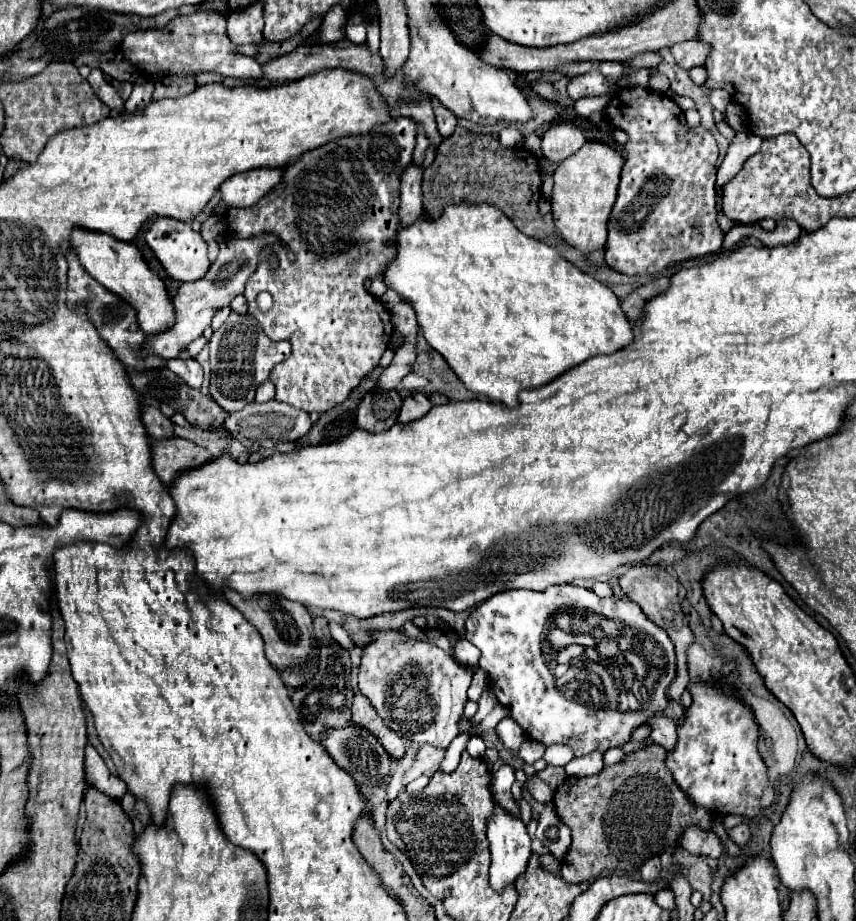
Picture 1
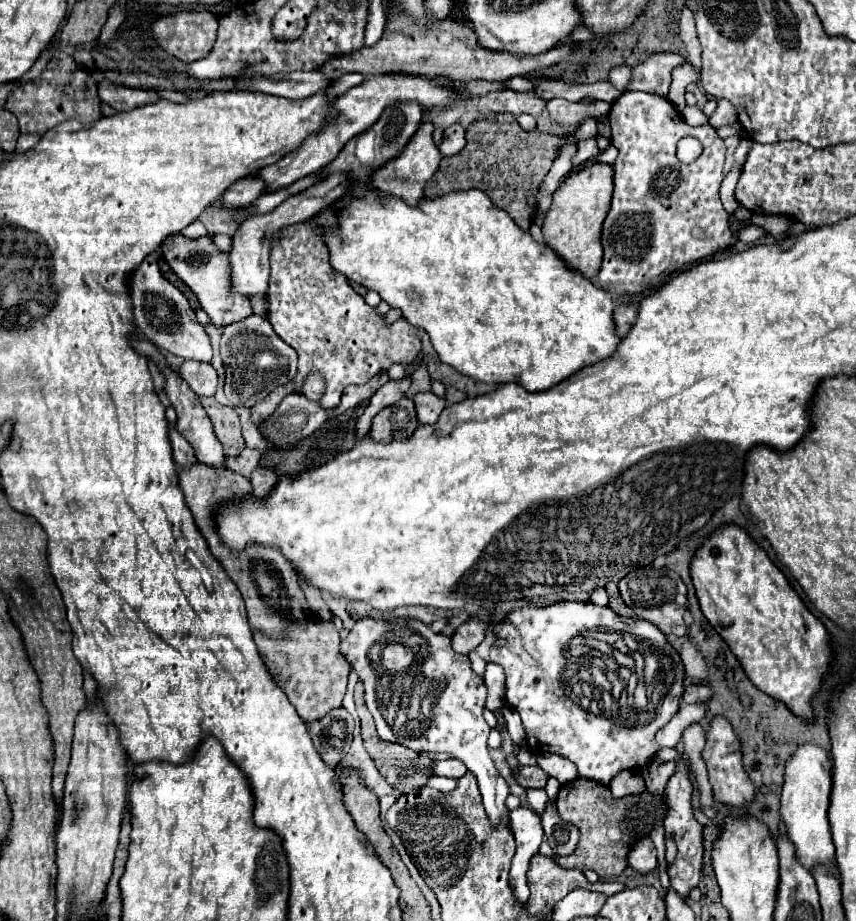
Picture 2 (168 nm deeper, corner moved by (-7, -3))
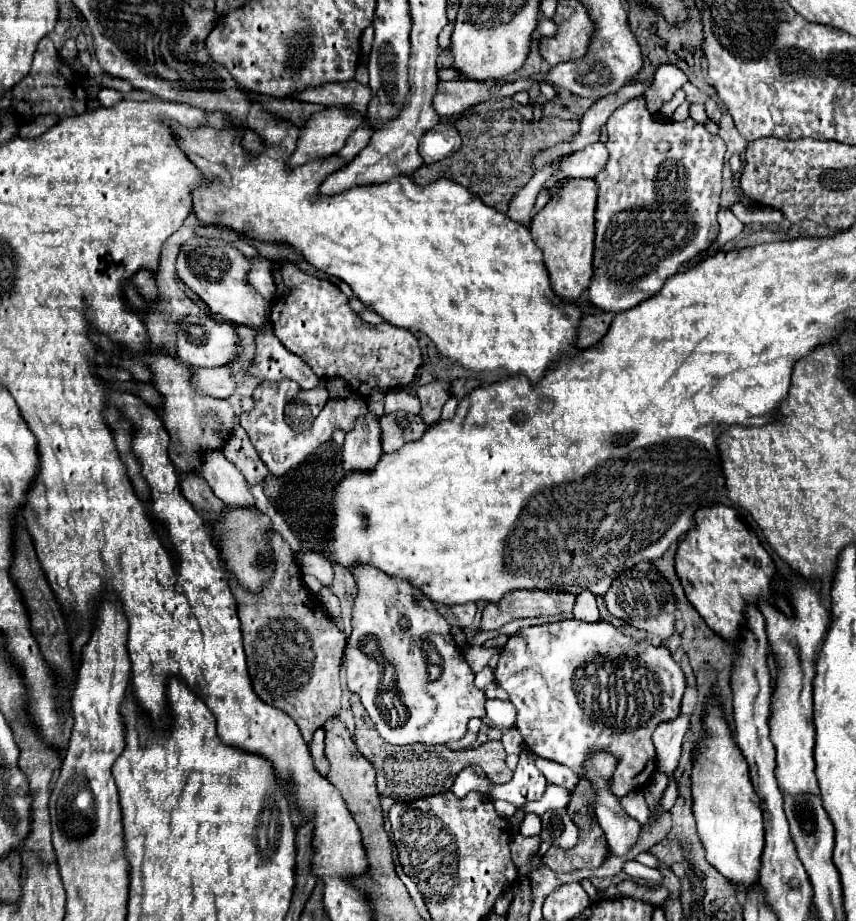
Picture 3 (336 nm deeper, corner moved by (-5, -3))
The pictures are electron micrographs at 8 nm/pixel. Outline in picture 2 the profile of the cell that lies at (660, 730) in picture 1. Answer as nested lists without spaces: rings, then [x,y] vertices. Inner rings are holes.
[[[680,756],[676,760],[676,772],[670,776],[668,784],[666,784],[666,802],[668,802],[668,816],[664,820],[664,830],[666,836],[674,840],[674,844],[678,846],[678,856],[674,860],[674,864],[668,868],[668,876],[672,882],[672,888],[686,900],[690,896],[690,890],[698,886],[700,878],[702,878],[702,856],[704,856],[704,846],[702,846],[702,826],[696,822],[694,814],[692,814],[692,782],[688,778],[688,760],[684,756]]]

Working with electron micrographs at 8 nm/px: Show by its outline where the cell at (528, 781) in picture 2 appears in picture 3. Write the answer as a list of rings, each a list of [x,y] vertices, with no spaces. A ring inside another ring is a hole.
[[[352,694],[350,698],[356,730],[354,730],[354,742],[356,748],[374,764],[376,768],[376,780],[378,780],[378,794],[388,796],[394,802],[412,802],[424,796],[432,794],[444,794],[450,792],[456,776],[466,766],[480,766],[488,780],[492,784],[506,784],[512,778],[510,768],[506,766],[506,752],[500,740],[488,740],[482,746],[474,750],[448,750],[446,746],[428,746],[428,744],[412,744],[412,746],[388,746],[372,726],[372,720],[368,718],[360,698]]]

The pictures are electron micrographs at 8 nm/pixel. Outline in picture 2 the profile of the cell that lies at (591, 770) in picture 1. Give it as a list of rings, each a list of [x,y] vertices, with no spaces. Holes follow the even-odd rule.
[[[622,770],[622,774],[616,774],[610,780],[608,788],[616,798],[622,798],[626,794],[640,794],[644,788],[644,780],[636,770]]]

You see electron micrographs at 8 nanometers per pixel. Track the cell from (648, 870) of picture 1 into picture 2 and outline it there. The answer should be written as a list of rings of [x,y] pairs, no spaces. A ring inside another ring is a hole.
[[[650,838],[636,842],[630,850],[630,866],[640,874],[652,874],[658,868],[656,848]]]

